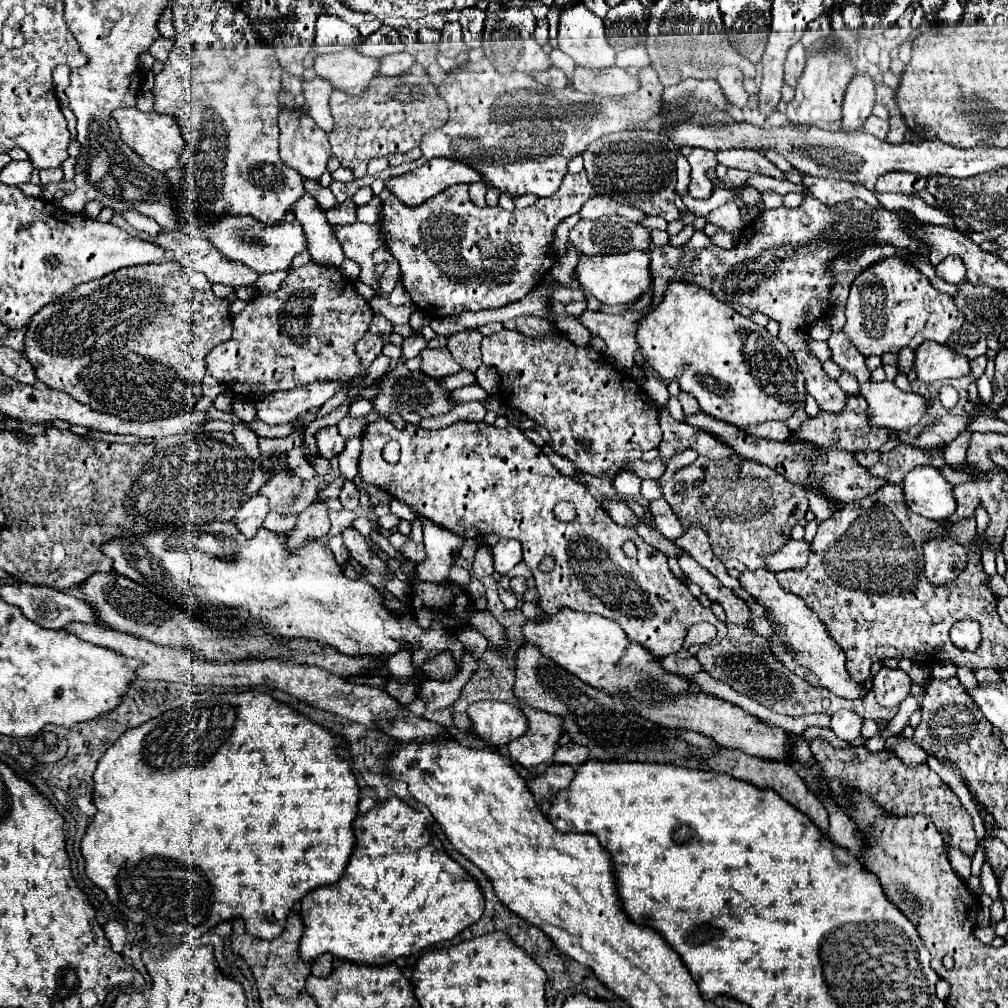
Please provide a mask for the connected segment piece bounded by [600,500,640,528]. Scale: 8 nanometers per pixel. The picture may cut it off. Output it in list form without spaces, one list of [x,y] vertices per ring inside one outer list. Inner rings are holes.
[[[600,502],[600,506],[610,514],[610,518],[620,524],[620,526],[628,526],[628,528],[636,528],[636,524],[640,522],[640,518],[628,508],[628,504],[622,504],[622,502]]]

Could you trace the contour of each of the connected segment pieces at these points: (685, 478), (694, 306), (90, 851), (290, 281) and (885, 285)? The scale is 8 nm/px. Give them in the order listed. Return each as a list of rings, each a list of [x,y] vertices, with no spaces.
[[[698,456],[694,464],[678,470],[676,476],[662,486],[662,498],[672,506],[674,514],[684,524],[684,530],[690,530],[692,526],[700,526],[706,530],[710,546],[718,560],[726,562],[734,558],[744,562],[750,570],[764,568],[764,558],[768,556],[768,552],[780,550],[780,546],[790,540],[792,526],[796,526],[808,510],[806,492],[796,484],[792,486],[792,482],[788,482],[784,476],[776,476],[772,468],[748,460],[740,464],[730,460],[728,464],[718,464],[714,460],[708,460],[706,456]]]
[[[672,282],[664,294],[662,304],[644,316],[636,330],[636,340],[644,358],[664,378],[676,380],[682,392],[692,394],[700,408],[716,420],[746,428],[768,420],[786,422],[798,408],[804,408],[806,388],[804,374],[796,368],[792,352],[776,336],[770,336],[766,328],[754,324],[750,318],[740,316],[728,304],[716,300],[712,292],[696,284]]]
[[[252,690],[242,694],[216,694],[208,700],[168,710],[146,724],[124,732],[98,760],[94,772],[94,806],[96,816],[86,828],[86,834],[80,844],[84,856],[86,876],[106,892],[110,904],[124,914],[134,924],[154,926],[166,936],[186,936],[200,938],[214,926],[224,920],[242,918],[246,932],[262,940],[274,940],[286,926],[286,916],[292,906],[302,900],[304,894],[318,886],[336,884],[344,874],[348,858],[354,850],[354,832],[352,820],[358,814],[360,788],[350,768],[350,750],[342,744],[342,738],[336,738],[332,732],[324,730],[318,724],[312,724],[308,718],[296,714],[290,706],[276,702],[270,694]]]
[[[308,262],[288,274],[278,292],[254,296],[246,308],[232,318],[232,338],[206,356],[208,374],[224,382],[234,394],[264,396],[278,390],[292,390],[300,384],[340,380],[350,382],[360,374],[360,358],[356,356],[356,342],[368,332],[374,316],[370,304],[356,292],[338,268],[328,268]]]
[[[890,256],[886,260],[876,262],[874,266],[868,268],[868,274],[862,274],[854,280],[848,302],[846,302],[846,318],[848,318],[848,322],[844,326],[844,334],[852,340],[852,344],[860,350],[860,354],[864,358],[882,356],[886,352],[898,354],[906,346],[918,348],[924,340],[934,340],[938,344],[946,344],[948,336],[964,324],[964,314],[958,312],[952,296],[942,294],[936,288],[932,288],[928,278],[924,278],[912,264],[904,262],[898,256]]]

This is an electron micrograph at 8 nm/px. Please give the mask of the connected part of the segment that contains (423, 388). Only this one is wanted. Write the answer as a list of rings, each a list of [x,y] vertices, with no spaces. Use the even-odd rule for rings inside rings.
[[[398,364],[390,374],[384,376],[382,388],[378,398],[374,398],[376,402],[376,410],[380,414],[388,414],[388,412],[396,412],[406,404],[406,410],[410,412],[418,412],[422,418],[432,418],[432,416],[440,416],[440,414],[448,414],[456,404],[450,400],[450,390],[442,388],[440,382],[428,378],[424,372],[416,370],[410,372],[404,364]]]

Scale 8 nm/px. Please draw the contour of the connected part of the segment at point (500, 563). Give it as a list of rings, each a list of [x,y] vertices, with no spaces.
[[[502,538],[500,542],[496,542],[494,546],[488,546],[488,548],[494,558],[494,570],[498,574],[506,574],[522,560],[522,546],[518,544],[518,540]]]

